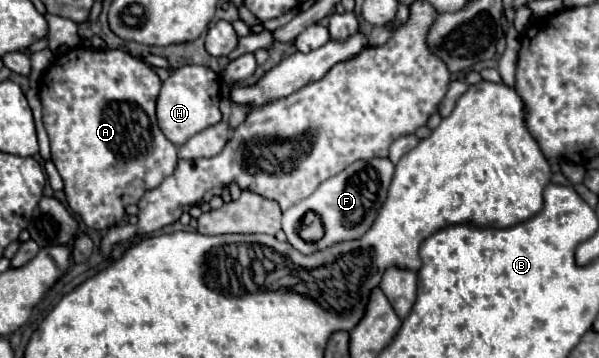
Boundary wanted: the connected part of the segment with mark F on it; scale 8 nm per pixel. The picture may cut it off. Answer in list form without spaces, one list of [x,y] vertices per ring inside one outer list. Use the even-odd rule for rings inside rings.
[[[389,159],[355,161],[345,171],[341,171],[339,175],[321,183],[313,195],[309,195],[299,205],[295,205],[283,213],[283,231],[287,235],[289,245],[293,245],[299,253],[313,255],[313,253],[317,253],[329,245],[363,237],[373,227],[373,221],[377,219],[377,213],[381,211],[381,205],[385,203],[389,185],[393,181],[393,169],[395,167]],[[307,211],[317,213],[321,223],[323,223],[323,229],[325,229],[325,237],[317,243],[305,243],[299,237],[299,225],[301,225],[303,215]]]

